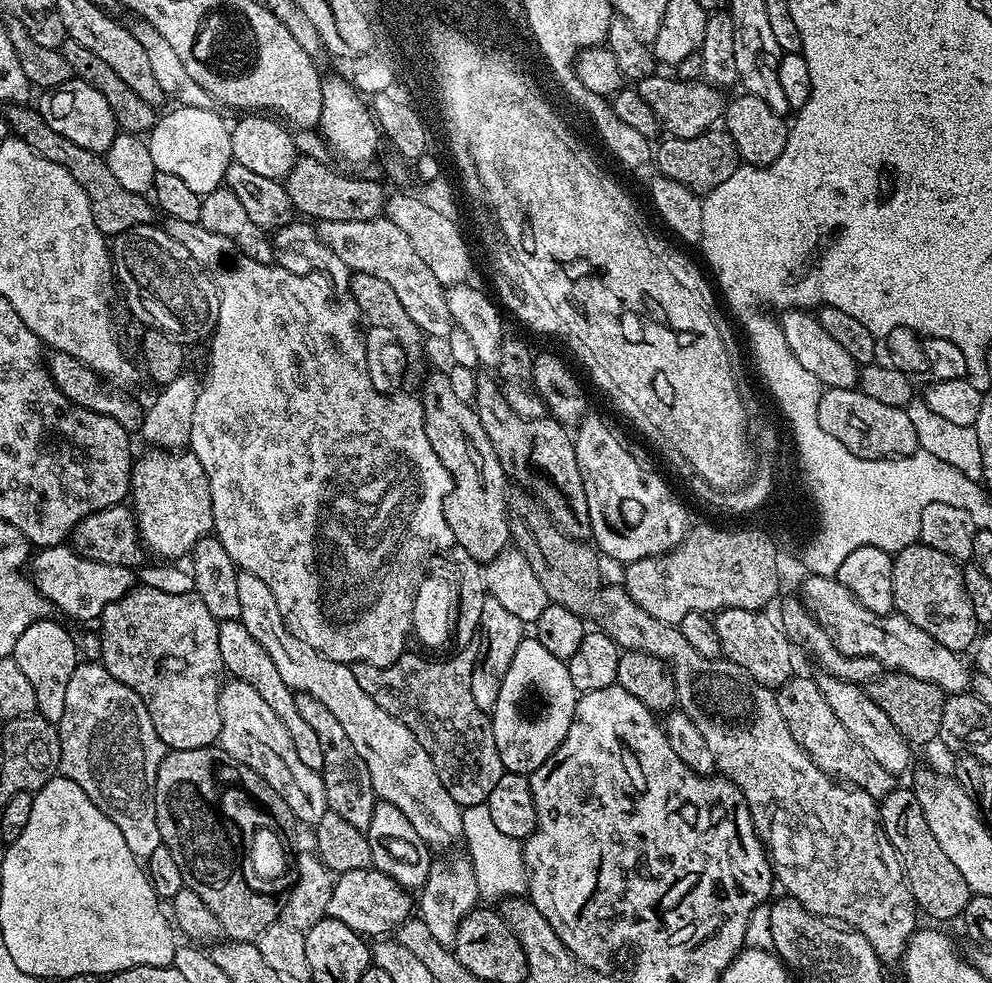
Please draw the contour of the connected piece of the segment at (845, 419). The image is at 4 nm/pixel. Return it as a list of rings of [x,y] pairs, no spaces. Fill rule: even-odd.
[[[824,388],[818,402],[818,423],[858,458],[892,460],[896,456],[912,456],[920,447],[905,409],[885,406],[856,388]]]

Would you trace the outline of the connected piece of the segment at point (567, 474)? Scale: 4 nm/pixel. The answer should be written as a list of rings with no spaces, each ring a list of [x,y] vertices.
[[[483,374],[476,377],[476,403],[474,405],[478,418],[482,422],[482,430],[486,430],[486,438],[490,438],[490,446],[494,446],[494,454],[498,454],[498,462],[502,462],[502,470],[505,477],[517,480],[521,489],[527,490],[531,495],[535,496],[544,509],[548,511],[548,516],[558,526],[558,530],[562,530],[564,536],[569,536],[571,540],[587,541],[592,535],[592,527],[590,526],[590,510],[586,506],[586,490],[582,486],[582,474],[578,470],[578,458],[576,457],[576,442],[573,433],[569,431],[565,425],[553,418],[545,418],[542,420],[531,420],[530,418],[518,418],[518,414],[514,414],[514,410],[510,410],[510,406],[503,396],[503,390],[500,387],[497,377],[490,374],[490,376],[483,376]]]

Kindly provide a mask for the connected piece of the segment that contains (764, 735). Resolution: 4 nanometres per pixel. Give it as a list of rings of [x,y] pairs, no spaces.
[[[616,586],[616,588],[601,587],[598,597],[598,612],[599,608],[601,616],[599,627],[615,644],[619,644],[621,649],[629,652],[645,652],[668,665],[668,670],[672,674],[672,681],[676,687],[676,702],[679,711],[684,712],[690,718],[690,721],[694,722],[699,733],[702,734],[703,741],[706,742],[707,748],[710,749],[713,755],[715,771],[724,779],[735,782],[738,790],[742,790],[742,794],[746,798],[746,806],[750,806],[750,818],[754,822],[756,833],[760,835],[760,840],[764,843],[768,858],[772,862],[772,874],[775,883],[779,887],[781,884],[784,887],[783,891],[787,895],[793,896],[801,906],[813,912],[815,916],[822,916],[833,922],[839,922],[845,928],[851,928],[854,932],[862,933],[870,942],[870,946],[874,946],[876,956],[882,962],[888,962],[888,960],[899,961],[906,950],[908,939],[912,937],[913,932],[918,927],[918,921],[916,921],[918,909],[914,898],[910,894],[908,880],[904,877],[904,865],[900,863],[900,856],[894,850],[890,838],[884,836],[884,831],[880,825],[880,805],[878,801],[870,794],[866,794],[866,790],[851,787],[844,782],[837,782],[833,777],[826,775],[806,755],[804,748],[798,746],[794,734],[790,734],[790,726],[786,726],[786,718],[782,718],[782,710],[778,710],[776,692],[767,688],[764,684],[759,684],[754,678],[750,678],[750,674],[746,674],[746,670],[742,670],[742,666],[738,666],[732,660],[723,658],[702,658],[702,654],[698,654],[698,650],[694,650],[694,646],[690,646],[690,642],[686,642],[686,638],[682,638],[677,625],[658,622],[658,618],[654,618],[654,614],[646,614],[646,610],[642,610],[642,606],[638,606],[638,602],[634,602],[634,598],[630,598],[630,594],[623,586]]]

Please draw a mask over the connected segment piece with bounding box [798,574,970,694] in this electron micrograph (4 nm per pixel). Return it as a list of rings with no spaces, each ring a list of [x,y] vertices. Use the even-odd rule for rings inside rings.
[[[808,574],[805,577],[804,585],[798,589],[799,595],[811,610],[813,618],[832,635],[832,641],[842,655],[873,656],[885,669],[922,678],[922,682],[930,682],[946,694],[969,691],[970,671],[964,665],[965,657],[961,653],[942,646],[938,638],[930,638],[926,630],[918,630],[918,626],[904,616],[879,616],[866,610],[866,606],[862,606],[862,602],[858,602],[846,586],[842,586],[842,582],[831,576]]]

